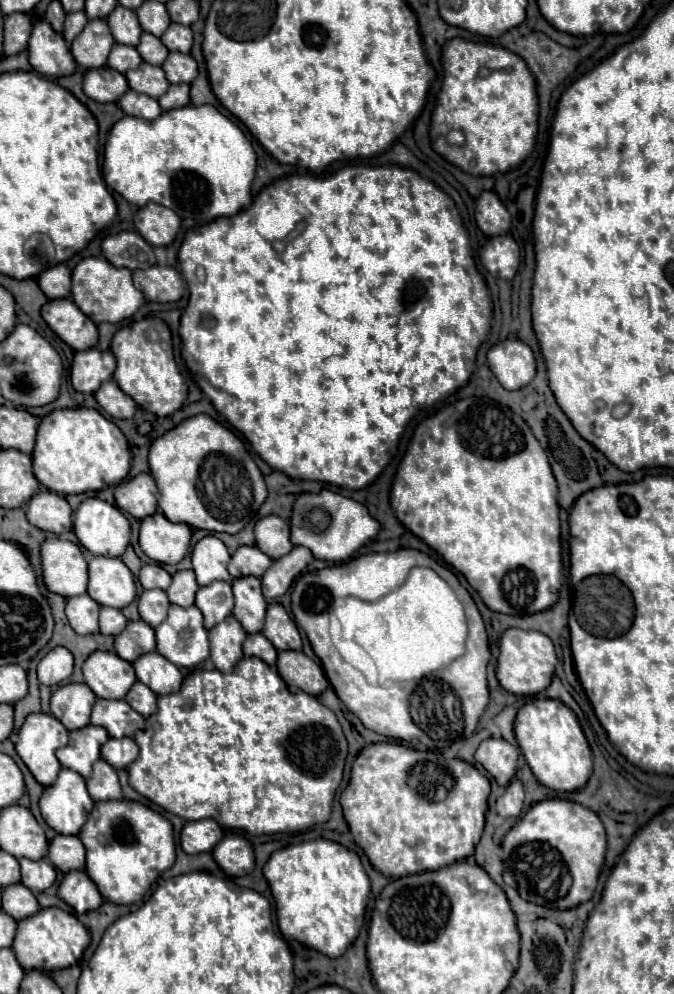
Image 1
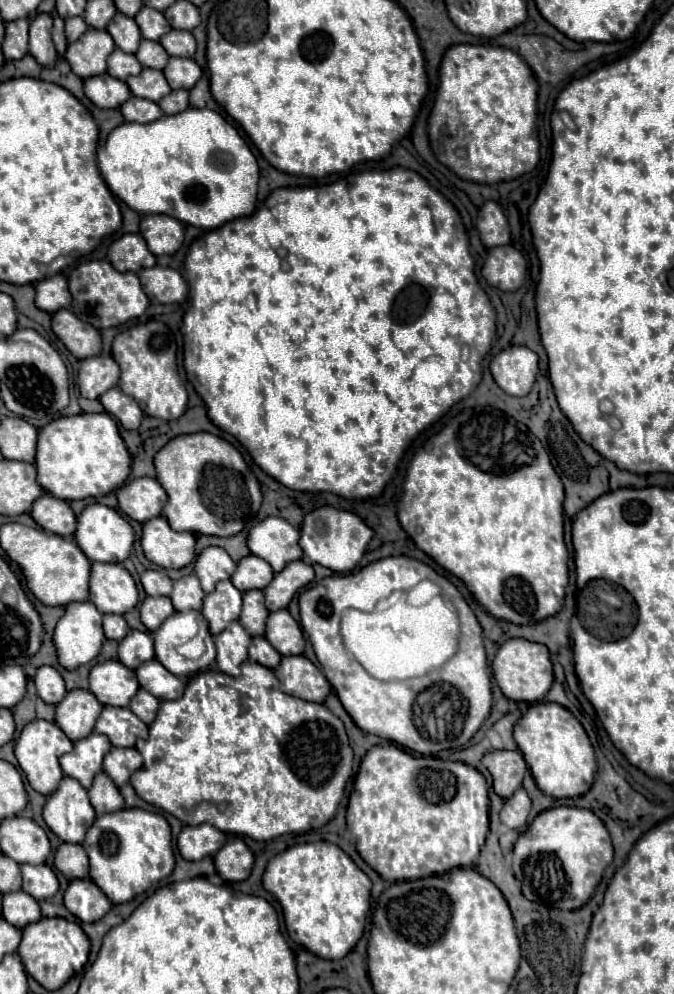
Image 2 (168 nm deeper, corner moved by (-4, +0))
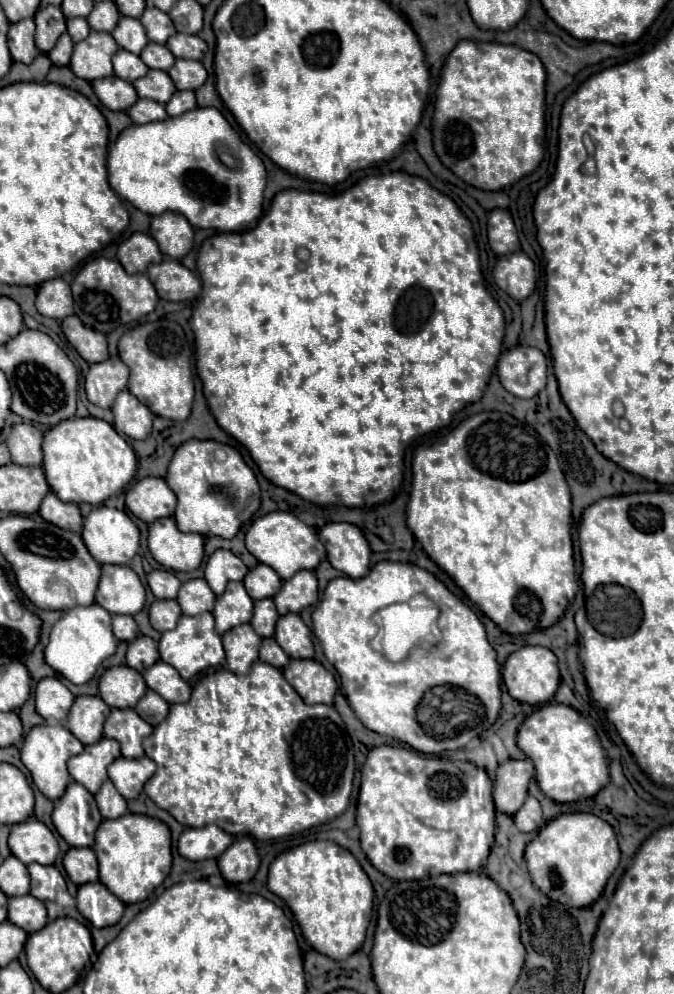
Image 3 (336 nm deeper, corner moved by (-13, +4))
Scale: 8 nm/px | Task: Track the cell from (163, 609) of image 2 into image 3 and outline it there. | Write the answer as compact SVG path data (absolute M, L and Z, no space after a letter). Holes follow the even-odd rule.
M157 599L149 607L149 621L161 633L173 629L179 617L181 617L181 609L175 599Z

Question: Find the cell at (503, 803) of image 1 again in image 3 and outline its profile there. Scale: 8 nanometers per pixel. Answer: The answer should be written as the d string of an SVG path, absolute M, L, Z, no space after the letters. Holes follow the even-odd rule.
M529 795L525 805L519 809L519 813L513 815L513 819L519 831L537 831L543 825L541 803L533 795Z

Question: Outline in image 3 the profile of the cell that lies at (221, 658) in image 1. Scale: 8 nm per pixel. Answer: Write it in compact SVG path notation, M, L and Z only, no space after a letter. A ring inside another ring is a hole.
M249 623L237 625L235 629L223 635L223 647L227 653L227 665L233 673L243 675L257 661L257 651L261 645L261 637L251 629Z

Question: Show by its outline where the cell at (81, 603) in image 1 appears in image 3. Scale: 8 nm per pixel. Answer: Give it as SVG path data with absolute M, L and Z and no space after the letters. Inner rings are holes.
M97 603L87 607L73 607L63 613L63 617L53 625L49 635L49 645L45 647L45 661L59 675L69 679L75 685L87 683L103 659L115 653L117 641L111 633L111 615Z

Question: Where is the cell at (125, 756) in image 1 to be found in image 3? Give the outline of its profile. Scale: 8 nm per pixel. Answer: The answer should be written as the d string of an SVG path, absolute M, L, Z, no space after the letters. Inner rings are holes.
M119 757L109 765L109 779L125 799L137 799L145 781L155 773L157 765L149 757L127 759Z

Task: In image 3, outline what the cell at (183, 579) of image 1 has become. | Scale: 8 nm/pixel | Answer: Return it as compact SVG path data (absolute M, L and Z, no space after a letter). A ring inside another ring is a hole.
M189 579L179 589L179 605L185 615L199 615L203 611L213 611L215 593L205 579Z

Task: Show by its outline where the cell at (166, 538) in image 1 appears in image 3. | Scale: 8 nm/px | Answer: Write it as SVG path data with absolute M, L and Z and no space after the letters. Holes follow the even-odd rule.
M173 517L153 521L147 543L153 559L173 571L195 571L203 561L203 537L199 533L181 533Z

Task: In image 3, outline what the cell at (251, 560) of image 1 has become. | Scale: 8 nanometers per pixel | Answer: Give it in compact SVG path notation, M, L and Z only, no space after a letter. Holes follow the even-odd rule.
M259 563L247 573L247 577L243 579L243 585L251 599L265 599L265 597L273 597L279 591L281 577L269 565Z

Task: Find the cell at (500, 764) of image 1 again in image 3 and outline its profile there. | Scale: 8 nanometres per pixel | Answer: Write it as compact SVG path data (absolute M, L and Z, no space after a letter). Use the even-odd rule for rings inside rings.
M507 759L497 767L493 799L499 811L507 815L515 815L525 797L527 785L535 775L535 767L529 759Z

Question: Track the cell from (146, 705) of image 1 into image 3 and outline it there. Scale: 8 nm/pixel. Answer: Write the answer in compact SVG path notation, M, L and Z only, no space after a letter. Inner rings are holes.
M147 691L143 695L143 699L139 701L139 705L135 707L135 711L139 713L139 717L143 717L149 725L159 725L165 717L167 717L167 711L169 711L169 703L159 697L159 693L155 691Z

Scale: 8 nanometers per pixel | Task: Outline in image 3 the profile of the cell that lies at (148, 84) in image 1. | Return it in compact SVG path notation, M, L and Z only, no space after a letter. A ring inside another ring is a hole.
M151 69L145 77L137 79L133 85L135 85L139 97L153 99L159 103L167 103L171 99L171 95L177 91L175 85L171 85L171 77L167 77L165 71L157 71L157 69Z

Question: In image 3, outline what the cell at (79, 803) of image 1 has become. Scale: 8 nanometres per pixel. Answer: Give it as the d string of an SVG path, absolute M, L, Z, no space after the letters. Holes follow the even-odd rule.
M75 781L55 803L53 825L71 847L91 847L101 821L103 817L95 805L95 797Z

